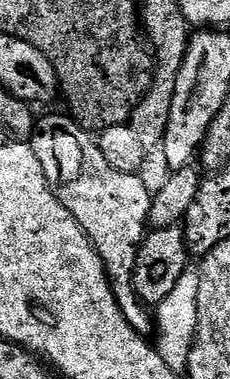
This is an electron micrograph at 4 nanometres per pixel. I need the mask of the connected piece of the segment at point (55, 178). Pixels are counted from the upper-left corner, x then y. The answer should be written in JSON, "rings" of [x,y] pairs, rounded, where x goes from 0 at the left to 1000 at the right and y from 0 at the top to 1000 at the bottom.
{"rings":[[[174,303],[126,367],[130,385],[178,433],[204,488],[396,631],[396,646],[465,718],[465,741],[526,828],[583,876],[639,881],[652,865],[661,873],[665,834],[639,826],[652,821],[578,765],[578,702],[648,602],[661,509],[648,496],[639,507],[600,462],[548,464],[491,449],[491,438],[457,427],[426,377],[374,380],[343,330],[304,303],[270,303]]]}

